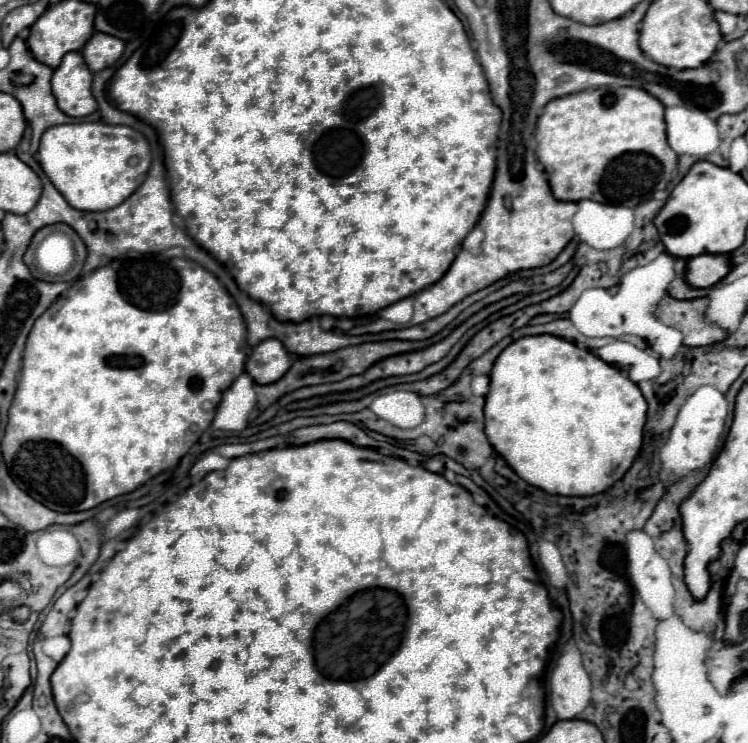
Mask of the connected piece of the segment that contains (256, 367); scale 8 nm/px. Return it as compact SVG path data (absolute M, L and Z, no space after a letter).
M265 339L259 343L245 363L245 371L259 385L279 381L291 367L291 357L279 339Z

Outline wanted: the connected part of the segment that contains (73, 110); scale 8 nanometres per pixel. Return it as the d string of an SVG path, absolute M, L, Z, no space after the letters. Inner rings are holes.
M73 51L65 55L61 65L53 71L51 91L57 107L69 117L85 117L97 109L97 101L91 95L93 73L85 67L81 53Z

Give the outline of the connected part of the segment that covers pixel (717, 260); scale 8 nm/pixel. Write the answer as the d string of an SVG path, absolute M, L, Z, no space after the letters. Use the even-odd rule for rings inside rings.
M697 255L687 261L687 283L691 287L713 287L731 271L725 255Z

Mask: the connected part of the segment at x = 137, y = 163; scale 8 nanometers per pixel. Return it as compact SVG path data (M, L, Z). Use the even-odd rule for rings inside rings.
M69 123L47 129L39 145L39 163L65 201L79 211L107 211L123 203L145 179L151 151L145 137L125 125Z

